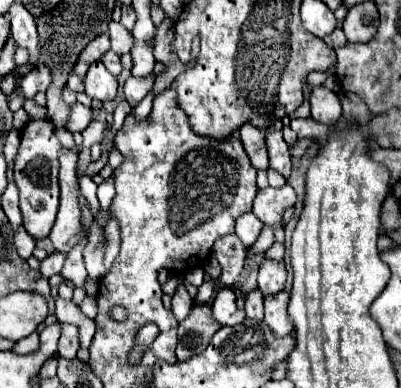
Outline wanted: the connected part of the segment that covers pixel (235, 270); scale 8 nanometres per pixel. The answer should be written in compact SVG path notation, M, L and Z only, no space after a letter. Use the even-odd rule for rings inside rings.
M227 235L227 237L221 237L215 241L213 255L221 265L219 283L223 283L225 287L231 287L237 281L237 277L243 271L245 253L247 253L247 249L241 245L237 235Z

